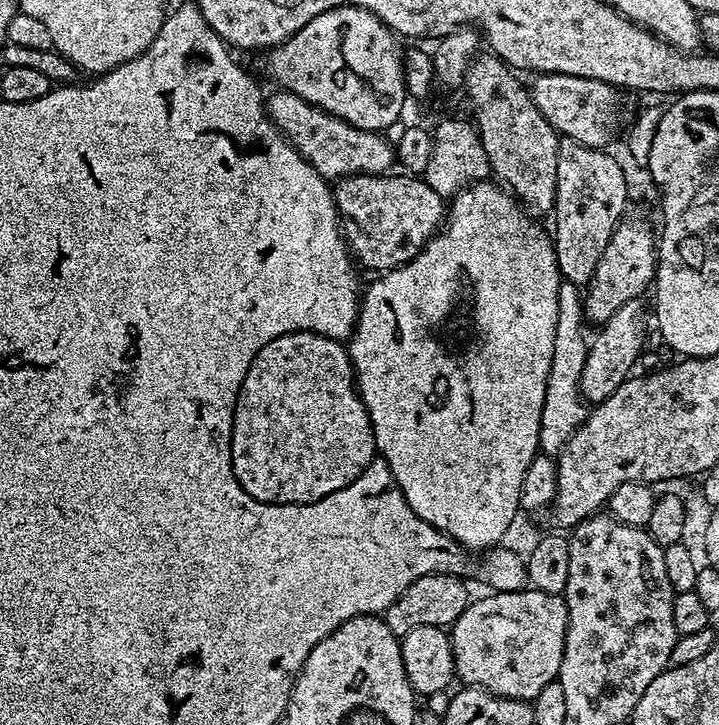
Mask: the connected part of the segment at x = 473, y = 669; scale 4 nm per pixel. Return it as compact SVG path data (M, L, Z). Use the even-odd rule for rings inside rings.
M525 586L519 592L492 592L481 600L473 599L466 610L450 626L456 680L461 685L484 688L493 696L531 702L551 680L557 679L564 657L568 607L563 595L555 596Z

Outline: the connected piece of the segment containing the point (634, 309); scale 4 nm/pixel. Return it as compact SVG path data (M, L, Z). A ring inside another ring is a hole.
M631 300L618 310L605 324L599 325L600 332L591 337L588 353L586 354L586 366L582 366L582 378L580 379L581 397L589 405L595 406L602 403L622 382L633 375L636 359L644 348L644 308L640 300Z

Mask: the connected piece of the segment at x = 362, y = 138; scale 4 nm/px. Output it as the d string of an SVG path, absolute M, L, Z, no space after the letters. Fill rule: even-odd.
M276 90L273 96L267 97L266 107L280 135L289 140L325 180L339 182L346 176L379 176L393 171L394 144L391 139L387 140L387 135L350 126L350 122L323 112L293 92Z

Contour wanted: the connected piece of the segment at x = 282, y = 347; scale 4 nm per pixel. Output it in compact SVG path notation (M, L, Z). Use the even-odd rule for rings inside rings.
M296 331L280 335L272 342L268 342L255 356L250 370L246 372L239 396L235 402L235 416L232 419L231 434L231 464L235 470L235 477L244 490L251 497L265 504L313 504L340 489L344 489L350 482L356 481L362 470L369 465L377 455L376 443L373 438L373 426L369 420L368 411L360 398L358 386L355 382L355 372L352 360L349 358L347 347L338 340L330 339L321 332Z

